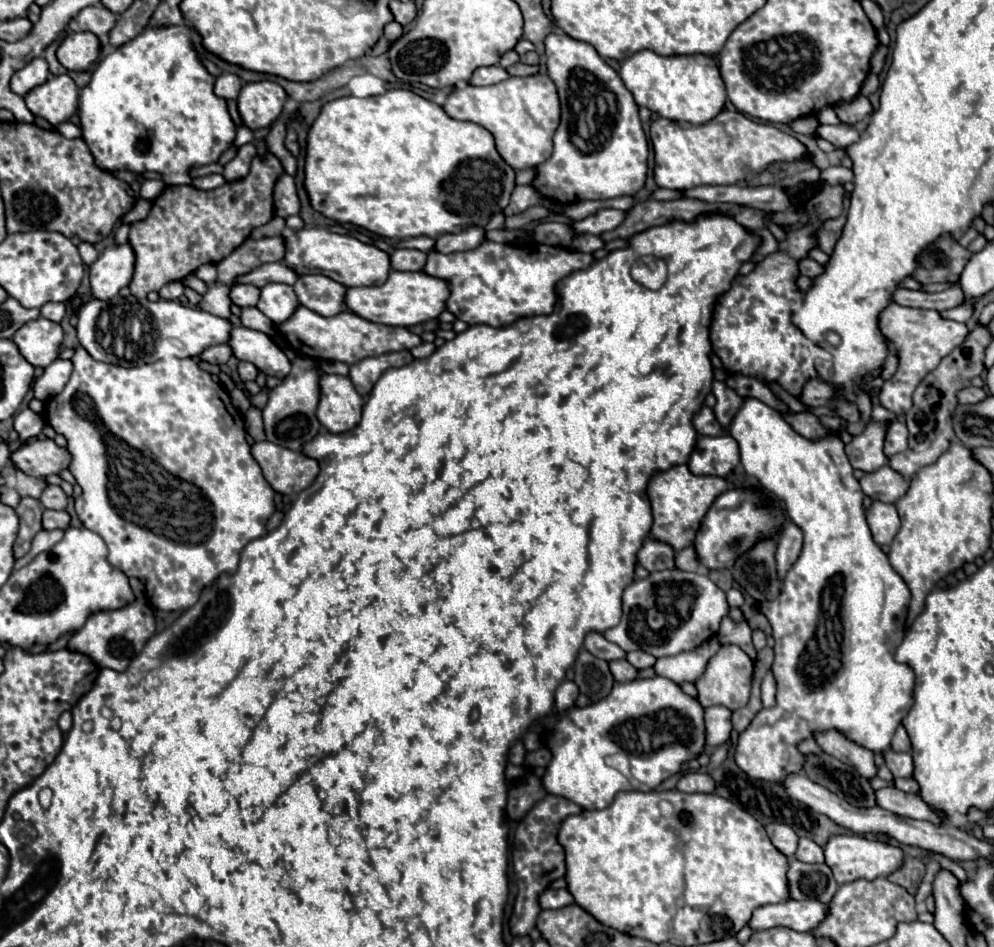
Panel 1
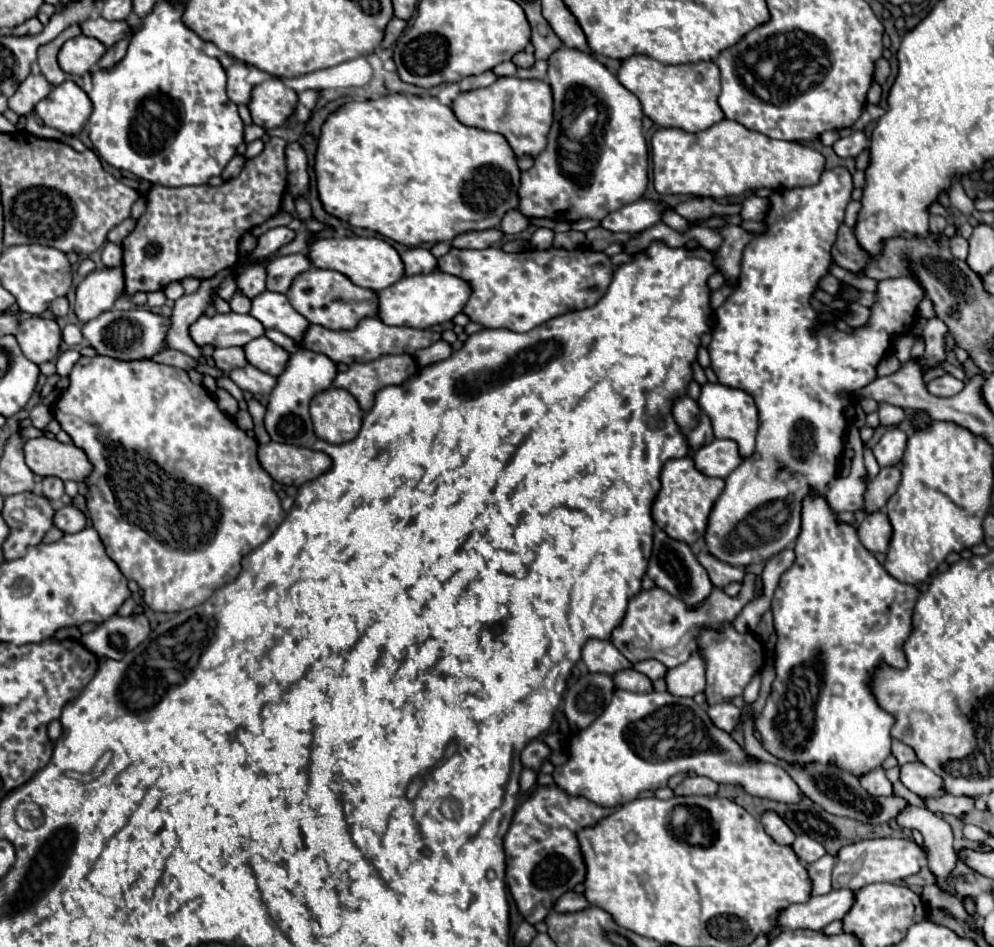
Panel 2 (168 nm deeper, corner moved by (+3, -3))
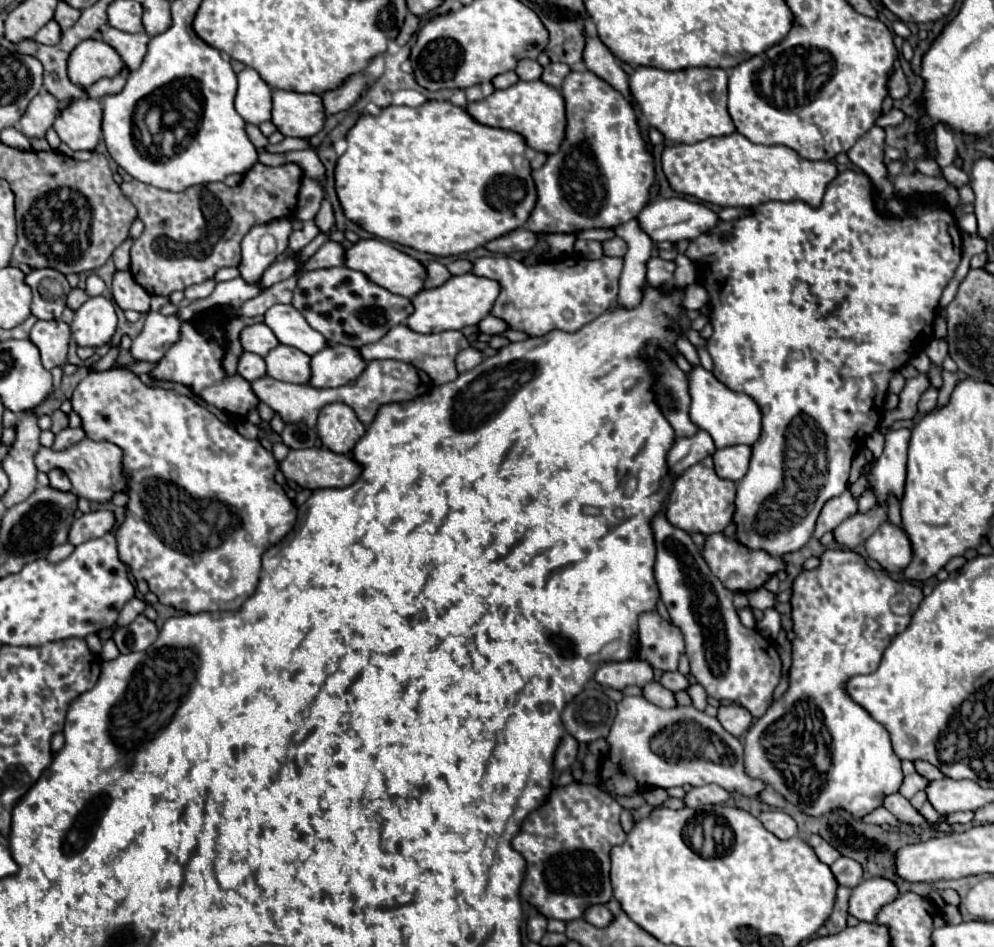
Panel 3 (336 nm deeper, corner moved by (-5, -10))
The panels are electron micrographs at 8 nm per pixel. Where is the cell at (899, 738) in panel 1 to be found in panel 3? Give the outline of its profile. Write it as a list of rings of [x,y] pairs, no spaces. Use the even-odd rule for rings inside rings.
[[[915,762],[915,768],[917,768],[917,772],[919,772],[921,776],[925,776],[927,780],[939,780],[939,778],[945,778],[943,772],[941,772],[939,768],[935,768],[933,764],[929,764],[929,762]]]

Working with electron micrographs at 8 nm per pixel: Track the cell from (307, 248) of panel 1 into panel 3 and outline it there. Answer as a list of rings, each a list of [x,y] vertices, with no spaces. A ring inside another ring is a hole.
[[[375,238],[359,240],[355,246],[351,246],[345,252],[345,266],[353,268],[353,270],[361,270],[363,274],[369,276],[371,282],[377,282],[379,286],[385,286],[389,292],[399,294],[399,296],[407,296],[407,298],[413,298],[417,292],[421,292],[423,282],[427,278],[425,266],[417,258],[397,250],[395,246],[391,246],[387,242],[375,240]]]

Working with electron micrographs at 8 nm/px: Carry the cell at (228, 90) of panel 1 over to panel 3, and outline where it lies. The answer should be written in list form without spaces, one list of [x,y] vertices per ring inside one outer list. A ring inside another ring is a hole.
[[[253,68],[241,70],[237,78],[239,88],[235,96],[235,108],[239,116],[255,126],[271,120],[271,88],[265,84],[265,80]]]

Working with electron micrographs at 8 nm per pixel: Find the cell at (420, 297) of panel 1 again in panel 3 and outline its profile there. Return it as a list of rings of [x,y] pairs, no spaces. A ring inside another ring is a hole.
[[[461,274],[453,276],[439,288],[421,290],[411,302],[415,312],[407,318],[407,326],[415,332],[443,332],[443,330],[461,330],[465,326],[479,324],[485,316],[489,316],[495,300],[499,296],[499,282],[475,276],[475,274]]]

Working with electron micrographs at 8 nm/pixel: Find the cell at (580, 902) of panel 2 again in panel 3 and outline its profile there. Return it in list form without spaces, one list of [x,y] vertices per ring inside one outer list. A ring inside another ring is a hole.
[[[591,906],[585,914],[585,920],[591,922],[593,926],[597,926],[597,928],[605,928],[613,922],[613,914],[607,906]]]

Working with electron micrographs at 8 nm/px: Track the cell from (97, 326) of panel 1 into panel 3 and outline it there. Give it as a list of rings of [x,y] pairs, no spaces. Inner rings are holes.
[[[253,324],[241,332],[241,344],[247,352],[267,356],[269,350],[279,346],[279,340],[267,324]]]

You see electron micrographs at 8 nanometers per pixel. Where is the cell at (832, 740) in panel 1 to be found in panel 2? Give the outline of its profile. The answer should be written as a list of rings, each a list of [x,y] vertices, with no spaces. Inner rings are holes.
[[[877,767],[877,769],[871,769],[867,771],[865,775],[859,777],[861,785],[865,791],[869,791],[869,795],[891,795],[891,783],[889,779],[885,777],[885,771],[883,767]]]

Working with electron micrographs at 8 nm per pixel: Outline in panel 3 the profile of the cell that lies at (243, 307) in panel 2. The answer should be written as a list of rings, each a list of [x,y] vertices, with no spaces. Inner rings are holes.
[[[279,218],[267,224],[255,224],[243,238],[243,260],[239,272],[247,282],[255,282],[263,272],[287,250],[289,234],[293,232],[291,218]]]

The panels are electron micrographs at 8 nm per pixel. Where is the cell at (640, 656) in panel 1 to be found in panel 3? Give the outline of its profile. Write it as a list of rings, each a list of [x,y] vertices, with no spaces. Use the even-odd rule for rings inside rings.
[[[665,672],[663,678],[661,678],[661,684],[665,688],[669,688],[671,692],[679,692],[679,690],[685,690],[689,686],[687,678],[683,674],[679,674],[679,672]]]

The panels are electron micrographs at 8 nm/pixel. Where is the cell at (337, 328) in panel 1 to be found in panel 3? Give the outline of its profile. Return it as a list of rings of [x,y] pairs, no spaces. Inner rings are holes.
[[[399,324],[389,334],[385,334],[379,342],[361,346],[361,354],[367,362],[381,360],[381,358],[401,360],[405,364],[411,364],[411,366],[427,372],[435,384],[447,384],[447,382],[455,380],[455,376],[457,376],[455,356],[465,348],[469,348],[469,342],[463,336],[463,332],[459,332],[459,330],[445,330],[445,332],[437,332],[437,334],[419,334],[419,332],[413,332],[405,324]]]

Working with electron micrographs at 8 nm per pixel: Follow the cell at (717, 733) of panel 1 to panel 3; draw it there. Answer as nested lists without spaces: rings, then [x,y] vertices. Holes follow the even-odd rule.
[[[729,704],[729,706],[719,706],[719,714],[717,720],[723,724],[723,728],[733,734],[733,736],[741,736],[749,730],[753,716],[749,714],[749,710],[745,710],[739,704]]]

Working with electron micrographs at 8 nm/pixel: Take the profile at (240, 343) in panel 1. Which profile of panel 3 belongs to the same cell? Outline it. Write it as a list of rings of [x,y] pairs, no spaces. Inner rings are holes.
[[[279,344],[265,356],[265,362],[267,374],[275,380],[307,384],[311,378],[311,358],[293,346]]]

